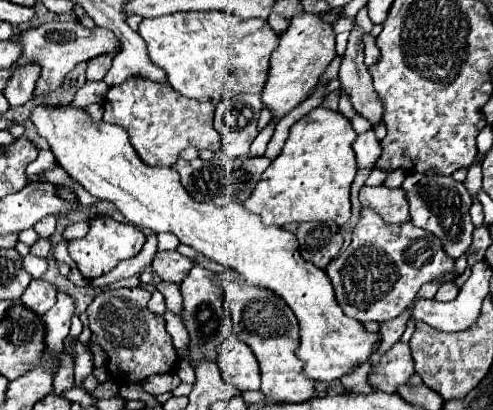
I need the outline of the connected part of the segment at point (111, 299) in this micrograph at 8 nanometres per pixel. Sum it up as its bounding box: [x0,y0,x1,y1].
[89,288,177,382]

